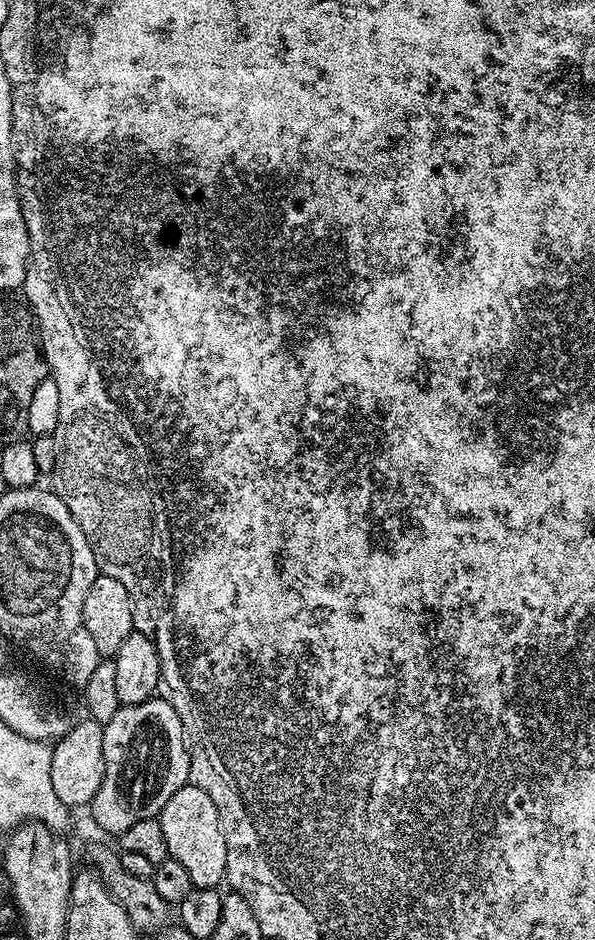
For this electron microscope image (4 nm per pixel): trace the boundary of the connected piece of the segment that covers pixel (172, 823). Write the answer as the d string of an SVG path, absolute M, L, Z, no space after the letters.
M189 782L176 791L174 798L170 798L166 806L162 806L158 819L162 834L166 837L169 857L177 860L190 873L193 888L219 889L220 879L228 868L230 853L222 822L218 818L218 806L210 802L210 794Z

